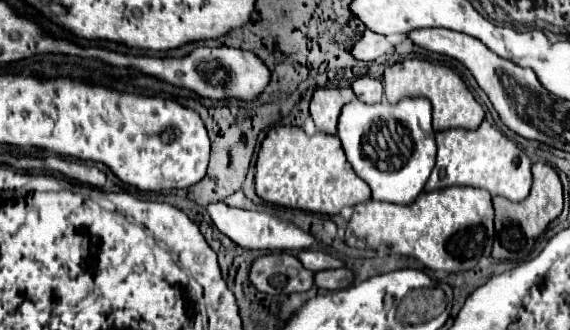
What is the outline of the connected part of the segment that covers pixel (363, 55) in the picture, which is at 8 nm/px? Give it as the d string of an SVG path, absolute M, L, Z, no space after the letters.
M366 31L364 37L354 45L352 55L360 61L376 61L378 57L390 53L394 47L388 43L384 35L378 35L374 31Z

